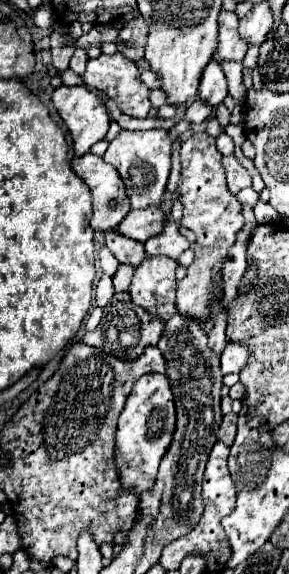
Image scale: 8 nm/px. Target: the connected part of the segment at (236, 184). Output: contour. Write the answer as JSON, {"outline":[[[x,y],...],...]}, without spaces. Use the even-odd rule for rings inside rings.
{"outline":[[[226,156],[222,160],[222,166],[226,170],[226,182],[228,182],[228,190],[232,194],[236,194],[238,190],[246,188],[246,186],[252,186],[252,178],[250,174],[246,172],[246,168],[240,166],[240,162],[234,158],[234,156]]]}

